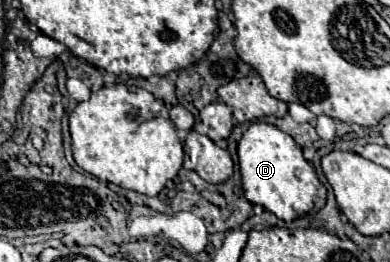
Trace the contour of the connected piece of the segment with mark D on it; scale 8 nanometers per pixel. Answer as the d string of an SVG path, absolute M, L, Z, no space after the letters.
M252 123L238 141L238 163L242 189L252 205L260 205L278 219L290 223L296 217L316 213L326 203L326 189L304 159L296 141L270 123Z

